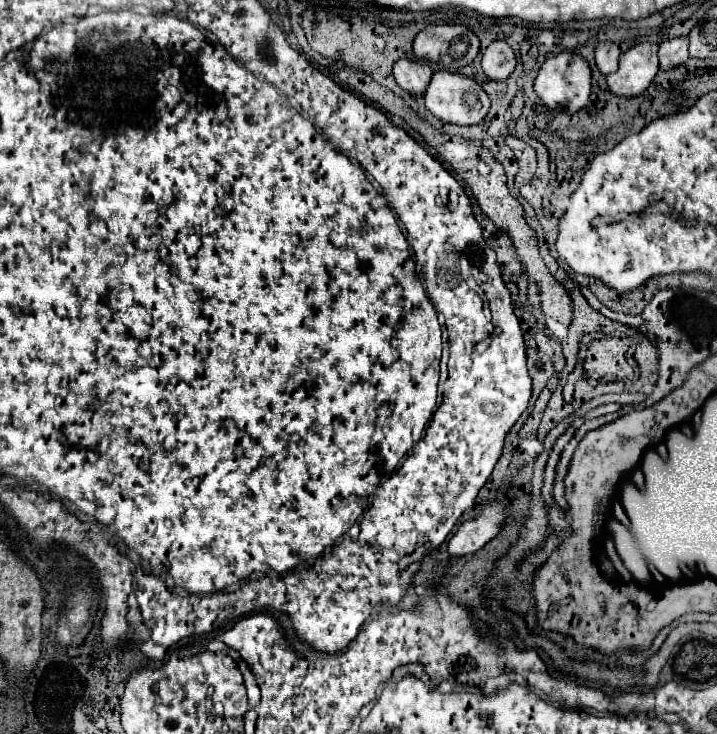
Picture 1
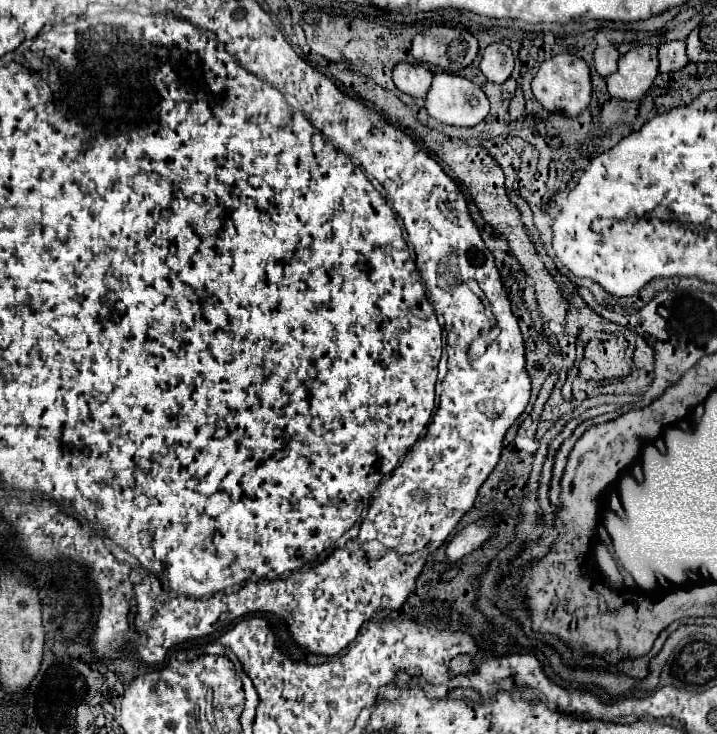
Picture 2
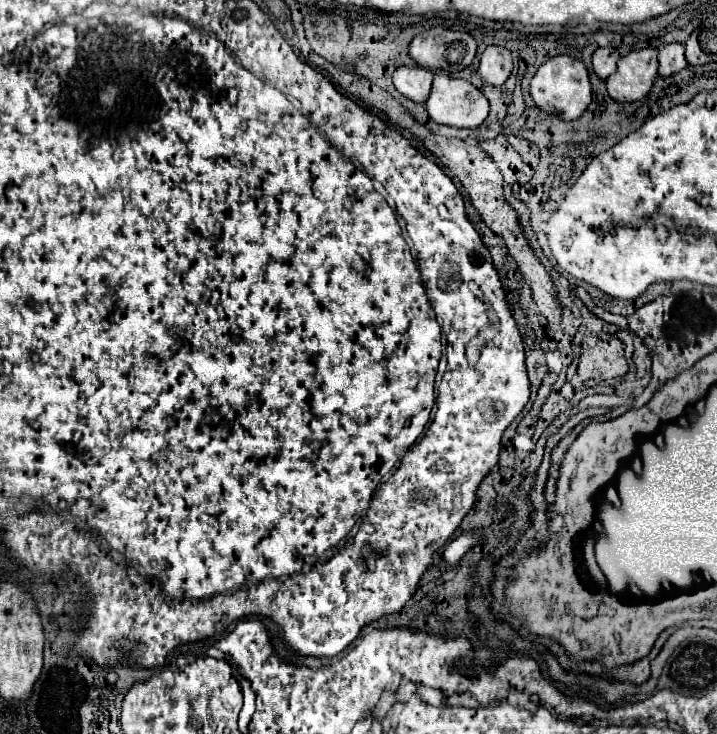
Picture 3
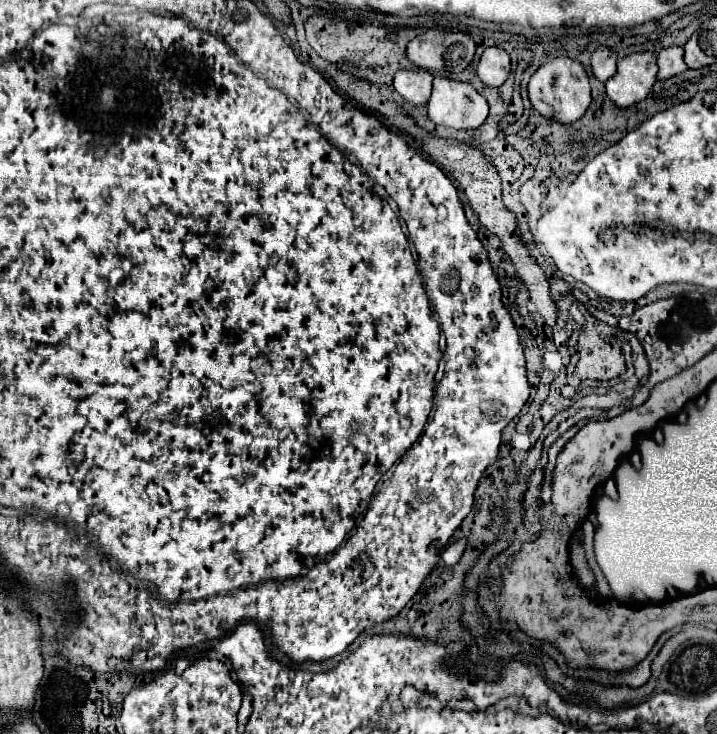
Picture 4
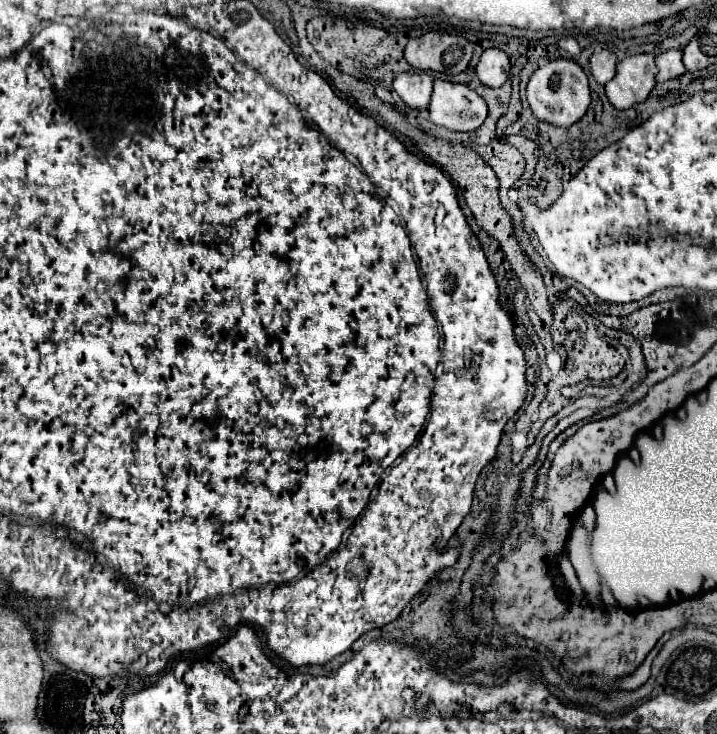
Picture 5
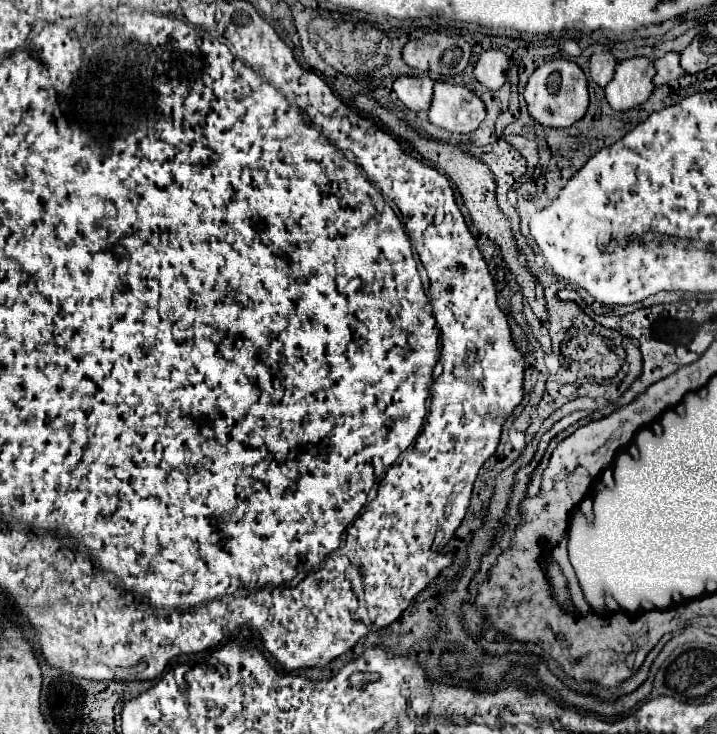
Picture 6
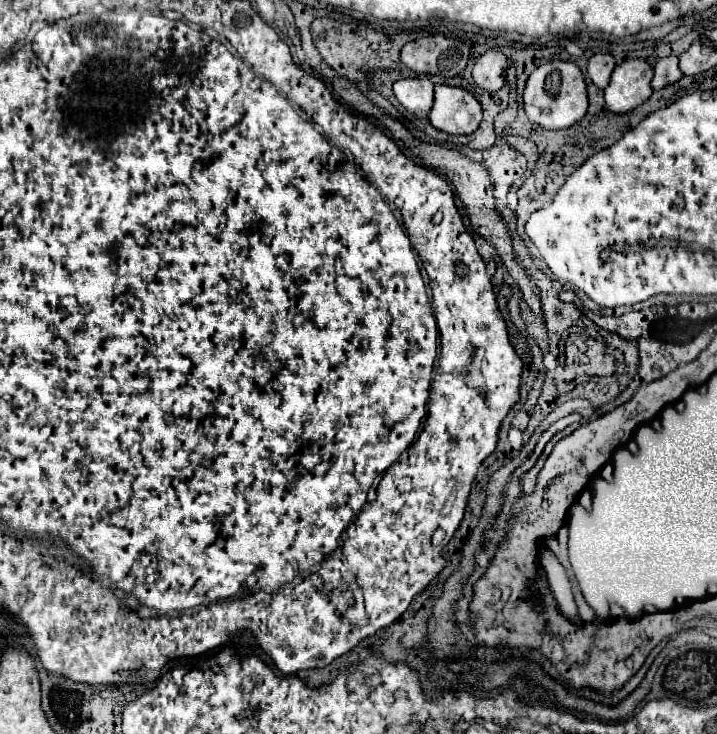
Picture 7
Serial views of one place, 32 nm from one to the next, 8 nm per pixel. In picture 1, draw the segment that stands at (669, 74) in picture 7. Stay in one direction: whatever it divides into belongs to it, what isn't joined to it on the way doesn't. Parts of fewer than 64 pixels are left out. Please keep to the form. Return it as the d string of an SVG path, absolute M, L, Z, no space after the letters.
M674 38L660 44L658 50L660 68L670 70L672 66L680 66L680 62L686 62L688 56L688 38Z

